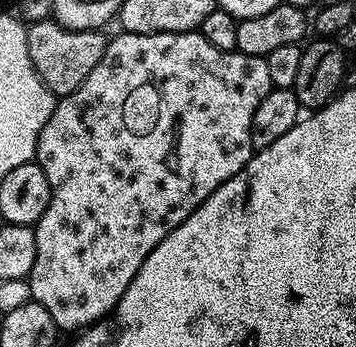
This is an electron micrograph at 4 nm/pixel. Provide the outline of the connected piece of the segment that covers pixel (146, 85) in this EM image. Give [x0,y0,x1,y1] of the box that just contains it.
[29,32,272,331]

